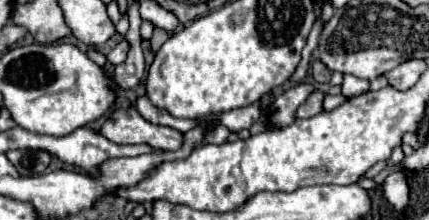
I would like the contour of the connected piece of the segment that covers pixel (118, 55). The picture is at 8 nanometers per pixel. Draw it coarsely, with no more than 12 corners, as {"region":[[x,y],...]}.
{"region":[[122,41],[108,53],[112,65],[126,61],[130,43]]}

